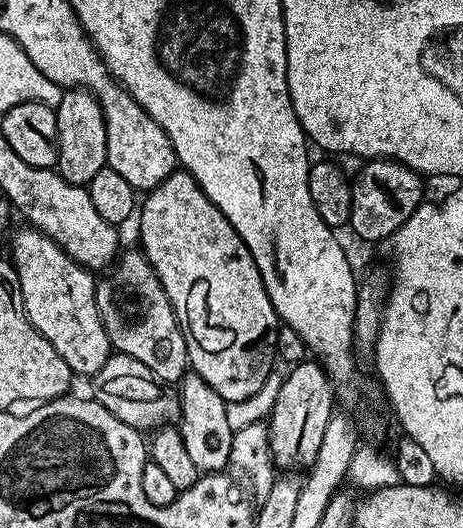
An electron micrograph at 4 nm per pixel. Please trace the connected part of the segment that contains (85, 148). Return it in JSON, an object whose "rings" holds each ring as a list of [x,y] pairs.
{"rings":[[[86,90],[65,91],[54,115],[58,121],[58,175],[68,184],[89,187],[92,176],[106,165],[106,125],[100,104]]]}

